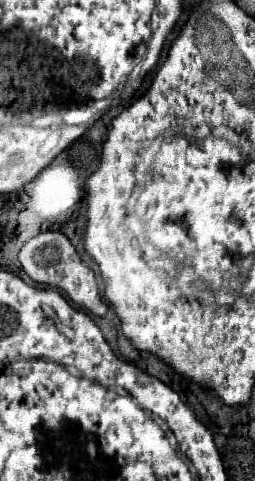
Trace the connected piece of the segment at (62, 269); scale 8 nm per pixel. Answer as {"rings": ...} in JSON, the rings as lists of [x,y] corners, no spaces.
{"rings":[[[45,231],[45,233],[39,233],[37,237],[29,239],[19,251],[19,261],[21,261],[21,267],[25,269],[25,273],[35,283],[57,287],[71,301],[85,307],[89,313],[93,313],[97,317],[103,317],[109,311],[109,305],[105,305],[107,301],[101,297],[101,291],[99,291],[93,269],[79,257],[77,249],[73,247],[73,243],[67,239],[65,233],[61,233],[61,231]]]}

